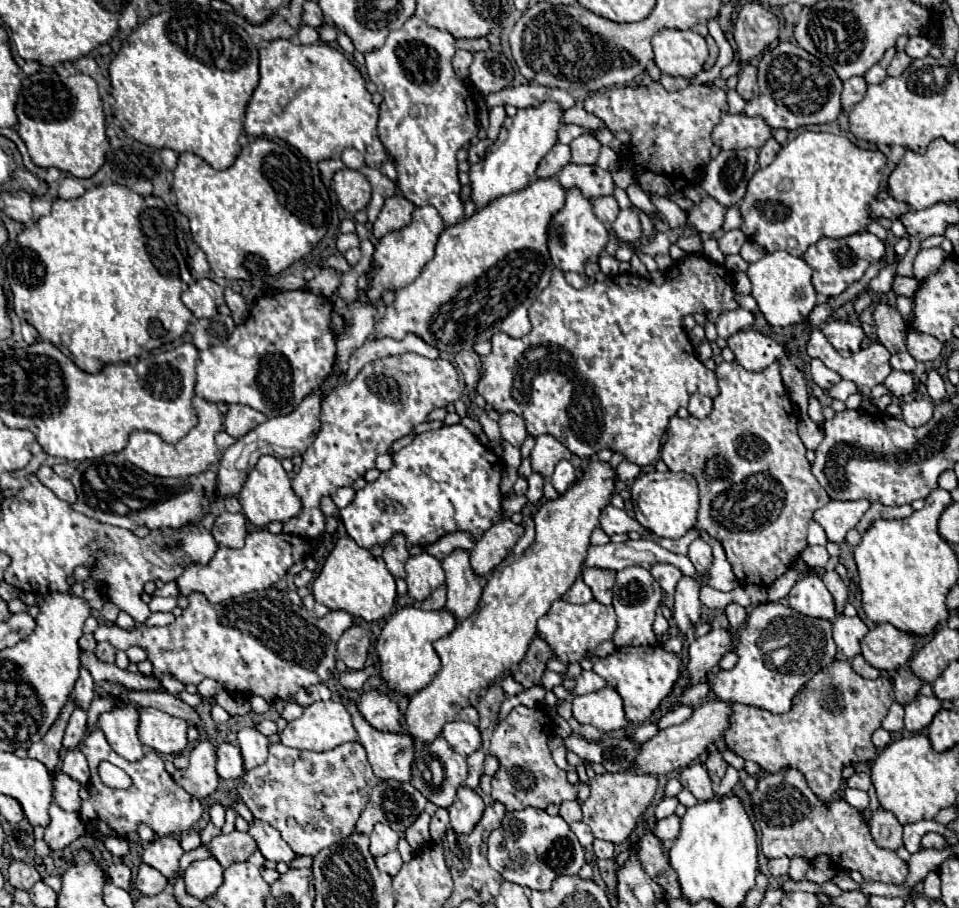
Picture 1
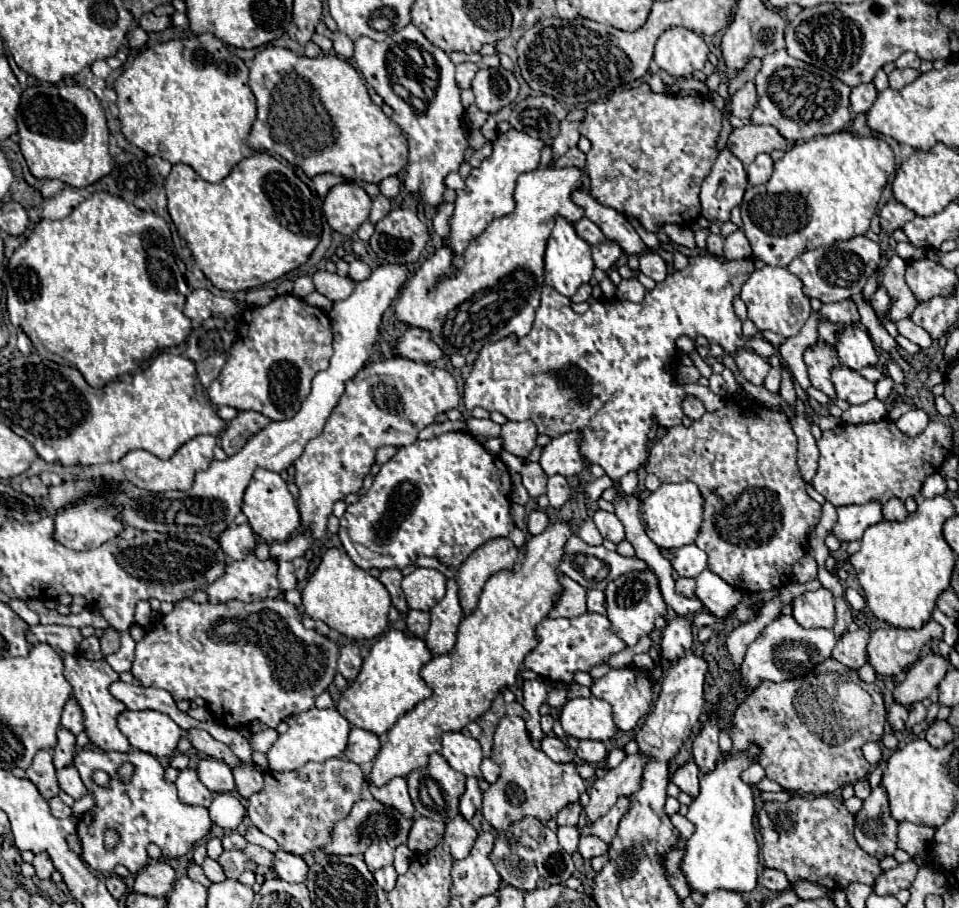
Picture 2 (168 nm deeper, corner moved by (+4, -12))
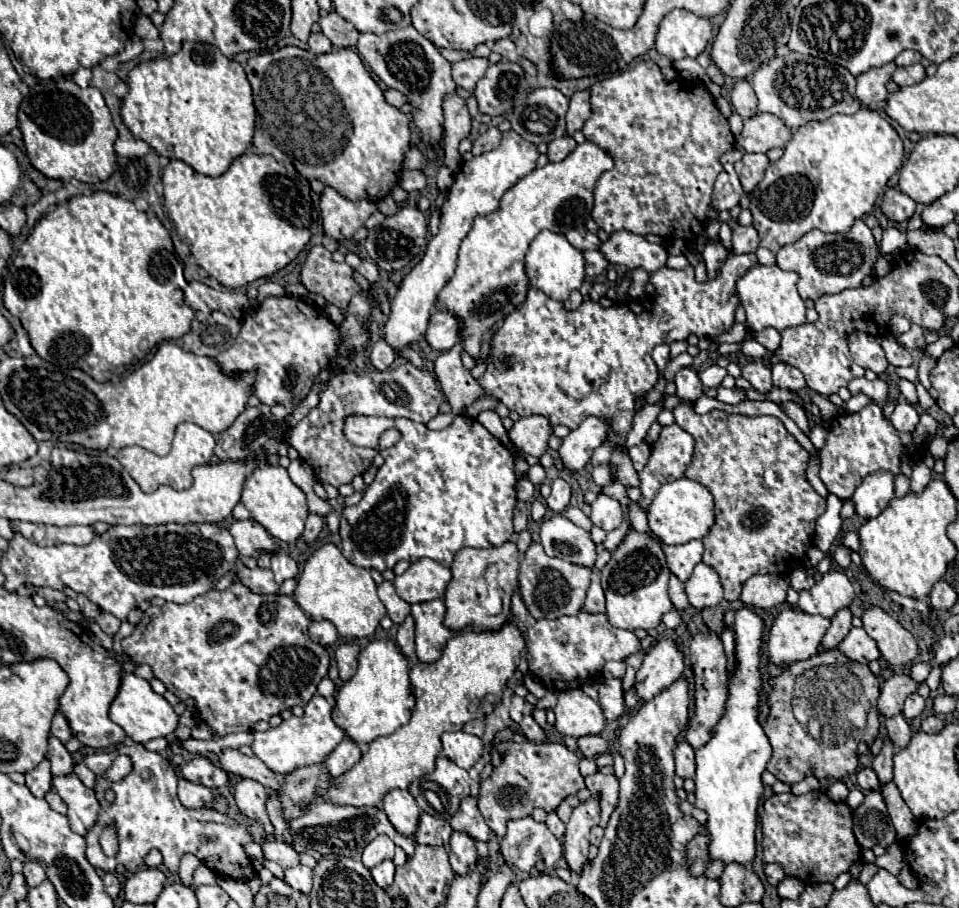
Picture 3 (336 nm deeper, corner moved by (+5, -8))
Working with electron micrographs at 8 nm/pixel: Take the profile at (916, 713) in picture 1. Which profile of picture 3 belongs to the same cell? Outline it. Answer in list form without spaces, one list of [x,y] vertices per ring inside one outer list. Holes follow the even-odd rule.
[[[912,694],[912,696],[908,696],[902,714],[906,718],[918,718],[922,714],[922,710],[924,710],[924,698],[920,694]]]

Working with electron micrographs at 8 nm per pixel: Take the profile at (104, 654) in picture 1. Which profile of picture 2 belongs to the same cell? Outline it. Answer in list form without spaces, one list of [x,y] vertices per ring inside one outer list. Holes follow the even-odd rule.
[[[105,628],[103,636],[101,636],[101,652],[103,652],[105,656],[117,652],[119,640],[121,640],[121,634],[119,634],[115,628]]]

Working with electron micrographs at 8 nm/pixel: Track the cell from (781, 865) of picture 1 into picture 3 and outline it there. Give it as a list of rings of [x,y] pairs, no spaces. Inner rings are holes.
[[[766,864],[764,866],[764,874],[766,874],[766,878],[768,878],[768,882],[772,886],[776,886],[778,882],[782,882],[782,878],[784,878],[784,870],[782,870],[780,864]]]

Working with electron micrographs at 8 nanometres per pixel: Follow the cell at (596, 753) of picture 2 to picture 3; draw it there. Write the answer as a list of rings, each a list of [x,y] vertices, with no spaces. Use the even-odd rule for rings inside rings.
[[[582,736],[578,738],[578,748],[586,758],[596,758],[608,750],[608,744],[602,736]]]

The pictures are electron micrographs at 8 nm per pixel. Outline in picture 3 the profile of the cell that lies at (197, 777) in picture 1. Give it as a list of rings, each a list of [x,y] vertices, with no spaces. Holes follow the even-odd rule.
[[[180,776],[178,780],[178,798],[186,808],[212,808],[214,794],[210,788],[190,782]]]

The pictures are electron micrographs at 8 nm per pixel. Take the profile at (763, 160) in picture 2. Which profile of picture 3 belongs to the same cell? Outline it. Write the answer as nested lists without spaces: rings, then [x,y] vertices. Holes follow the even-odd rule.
[[[744,154],[744,158],[736,164],[736,172],[746,192],[752,192],[752,188],[764,178],[764,170],[768,168],[768,164],[770,160],[766,154]]]

